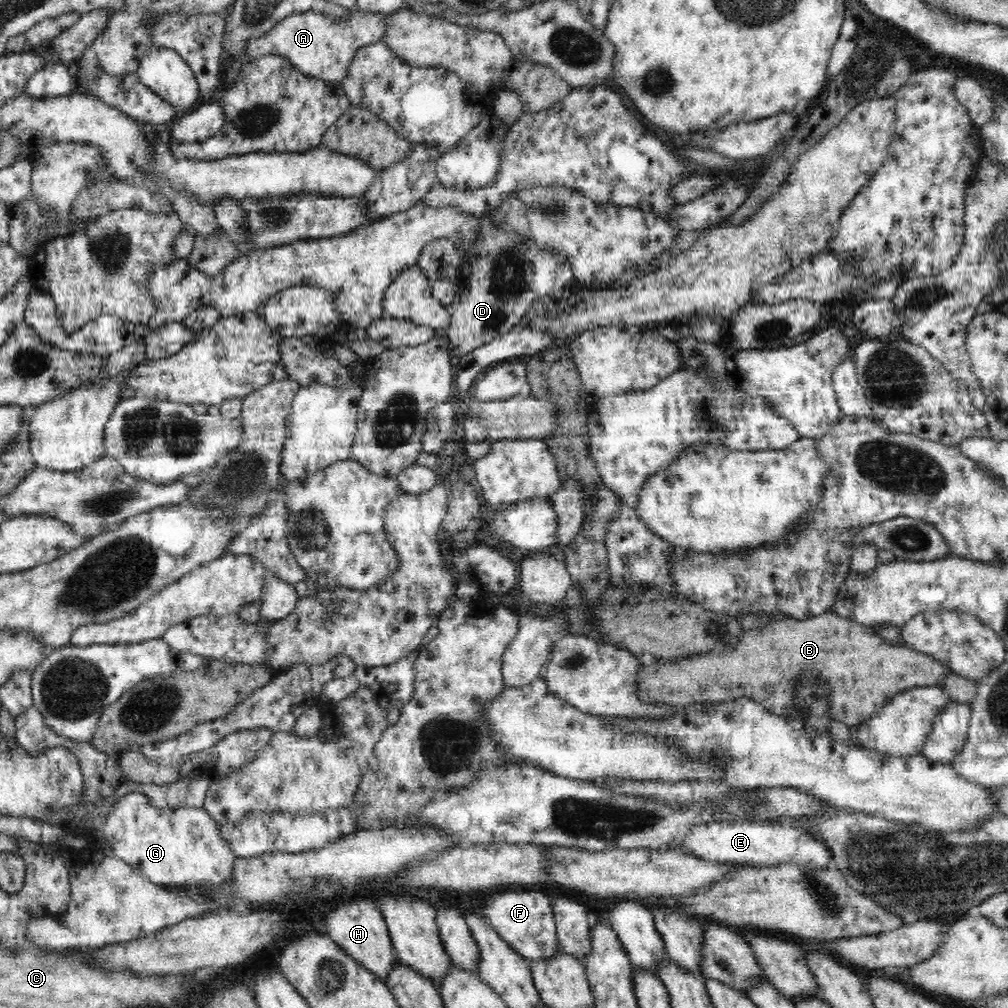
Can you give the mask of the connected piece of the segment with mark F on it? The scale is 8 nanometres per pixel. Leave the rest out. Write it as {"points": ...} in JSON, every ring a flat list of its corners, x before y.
{"points":[[534,890,494,892,494,894,484,896,482,904,484,904,483,914,488,915,491,926,517,954,529,962,538,964,540,960,550,960,550,956,554,956,560,949,552,903,550,898,544,896,542,892]]}

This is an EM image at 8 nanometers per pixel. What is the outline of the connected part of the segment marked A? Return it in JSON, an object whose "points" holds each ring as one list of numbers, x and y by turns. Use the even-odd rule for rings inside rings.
{"points":[[358,8,352,10,353,14,346,20,333,20,314,9,283,18,275,27,262,33,262,36,250,37,250,40,247,40,245,60,252,62,268,54,281,56,306,76,320,77,326,82,342,85,356,50,380,41,387,29,385,20,390,17,382,13,360,11]]}

